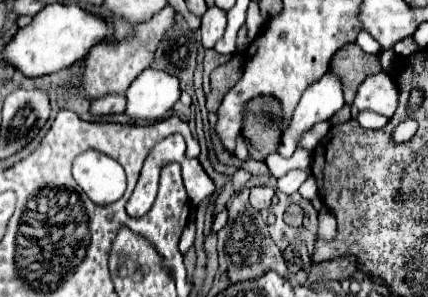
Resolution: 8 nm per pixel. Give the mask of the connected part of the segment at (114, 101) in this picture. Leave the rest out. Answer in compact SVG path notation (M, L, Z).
M106 94L92 102L94 114L114 114L126 108L126 94Z

